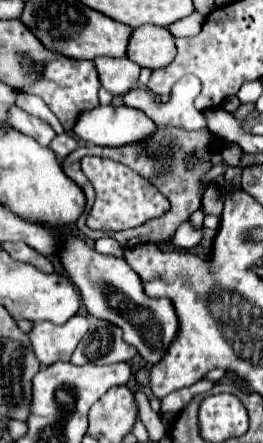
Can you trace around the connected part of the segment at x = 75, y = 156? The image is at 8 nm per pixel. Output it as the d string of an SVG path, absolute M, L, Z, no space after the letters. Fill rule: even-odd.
M159 126L159 134L155 134L155 138L151 138L151 142L147 142L147 146L123 146L123 148L99 148L99 146L81 146L75 152L71 152L65 160L63 160L63 172L83 190L87 196L87 206L85 212L79 216L79 220L75 222L77 230L81 234L85 234L87 238L103 238L103 236L111 236L115 238L123 248L127 246L135 246L135 244L167 244L173 238L173 232L179 228L179 224L183 220L187 220L201 204L201 176L211 168L207 160L207 154L211 154L215 150L221 148L221 140L211 134L209 130L197 130L197 132L185 132L179 128L167 128L167 126ZM191 150L195 150L195 154L199 154L199 164L191 170L187 170L183 166L183 154L191 154ZM83 154L97 154L97 156L105 156L105 158L115 158L117 162L123 162L125 166L131 166L131 170L143 174L143 178L147 178L149 182L155 182L155 186L159 188L159 192L171 202L171 208L153 220L147 220L143 226L137 226L133 230L123 230L123 232L103 232L103 230L91 230L86 224L87 213L89 208L93 206L93 186L87 182L85 174L79 170L79 158L83 158Z

